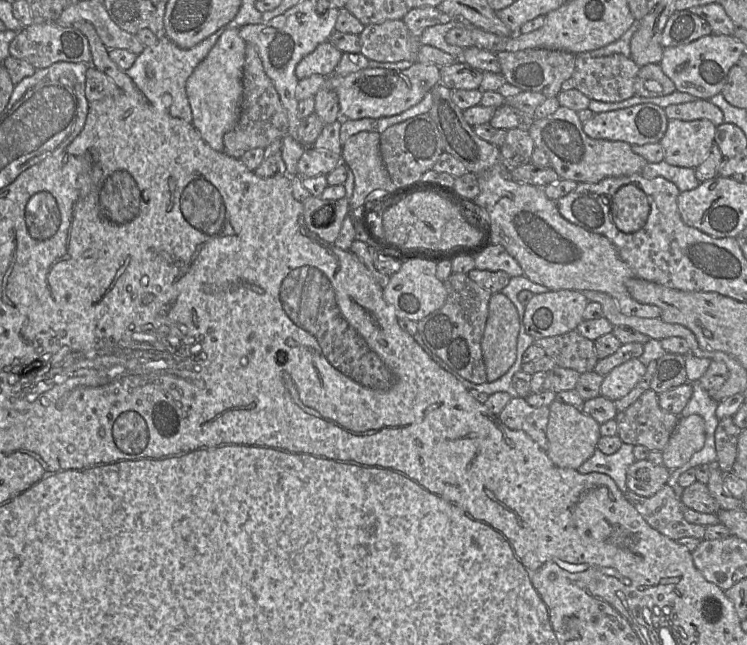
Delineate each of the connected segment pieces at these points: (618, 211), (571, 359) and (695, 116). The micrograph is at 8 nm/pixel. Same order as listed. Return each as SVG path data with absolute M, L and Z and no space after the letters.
M635 185L620 188L611 199L611 217L624 233L634 233L647 222L650 213L648 196Z
M576 330L565 334L535 339L537 346L544 349L546 356L562 368L576 370L579 374L594 371L598 362L594 341Z
M696 99L682 104L673 104L664 108L668 119L694 121L706 119L716 127L724 123L723 112L709 100Z

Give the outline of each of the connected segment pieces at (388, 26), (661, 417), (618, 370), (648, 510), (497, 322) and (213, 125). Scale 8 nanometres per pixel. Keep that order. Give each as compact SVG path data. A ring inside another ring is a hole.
M402 20L366 25L359 39L360 54L376 62L417 61L421 47Z
M648 389L632 405L617 413L617 436L625 444L662 452L679 418L663 410L658 403L658 394Z
M634 358L613 368L604 379L600 388L600 395L611 401L626 396L642 379L647 366Z
M669 484L664 485L651 497L642 497L630 490L623 496L653 529L669 539L674 541L685 537L704 539L705 526L685 520L680 493Z
M501 292L492 294L482 337L487 382L502 377L515 363L519 331L519 315L515 305Z
M228 25L186 83L186 93L193 114L192 125L216 151L224 151L223 137L235 127L240 116L245 50L246 42L239 35L239 27Z

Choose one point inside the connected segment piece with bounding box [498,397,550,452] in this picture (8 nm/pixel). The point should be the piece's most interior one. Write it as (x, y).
(518, 415)

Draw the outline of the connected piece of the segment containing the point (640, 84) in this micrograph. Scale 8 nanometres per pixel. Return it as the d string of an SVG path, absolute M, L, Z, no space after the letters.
M647 64L640 67L634 81L636 96L661 97L675 91L675 84L664 74L659 64Z

